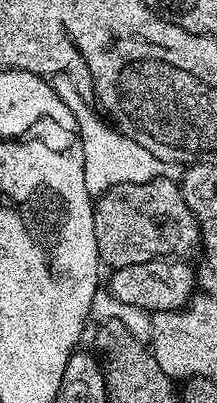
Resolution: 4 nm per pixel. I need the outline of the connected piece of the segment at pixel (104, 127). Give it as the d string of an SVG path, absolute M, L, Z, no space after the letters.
M69 74L52 75L51 85L59 100L63 100L67 108L71 108L71 116L75 116L77 121L77 131L81 133L83 144L83 180L87 180L89 194L100 196L119 184L143 184L147 180L164 178L170 173L170 163L159 160L159 156L147 152L147 148L135 144L135 140L114 130L112 125L90 105L86 95L78 92L77 85L73 83L73 78Z

